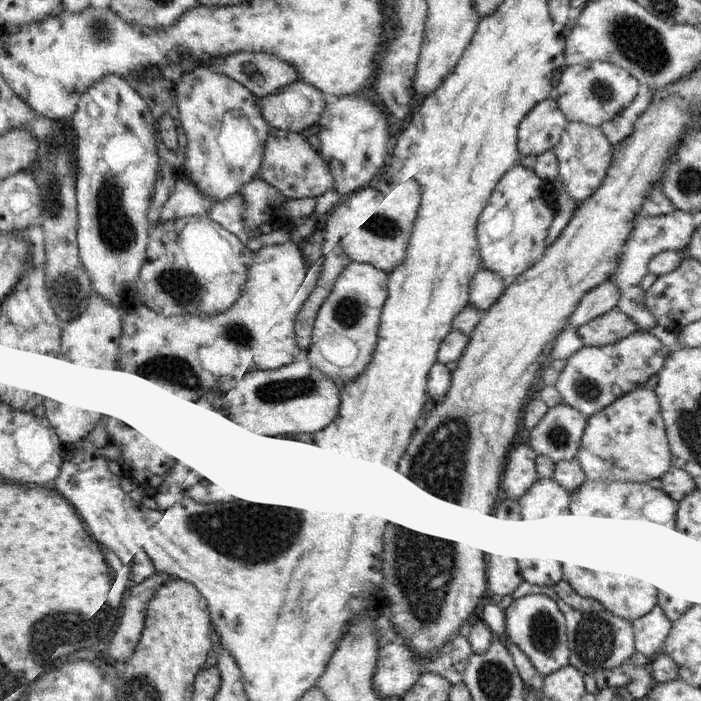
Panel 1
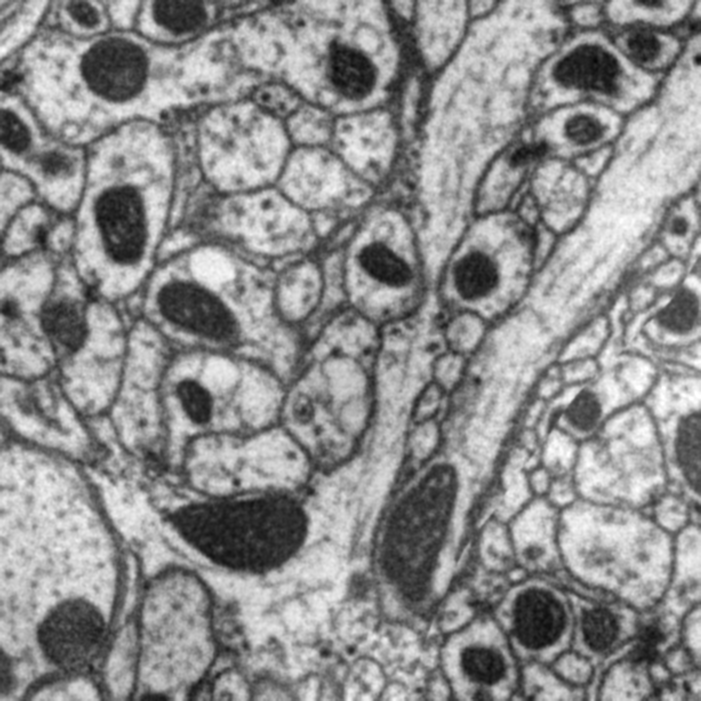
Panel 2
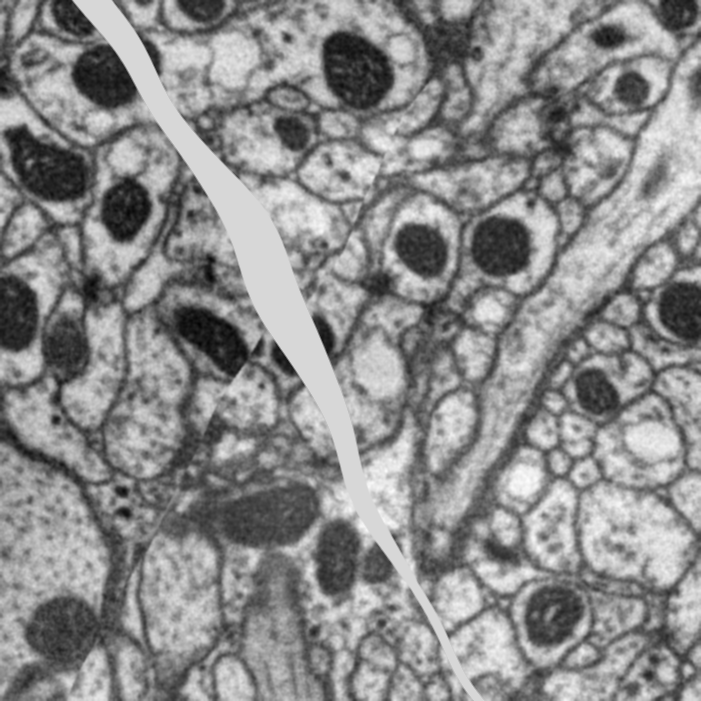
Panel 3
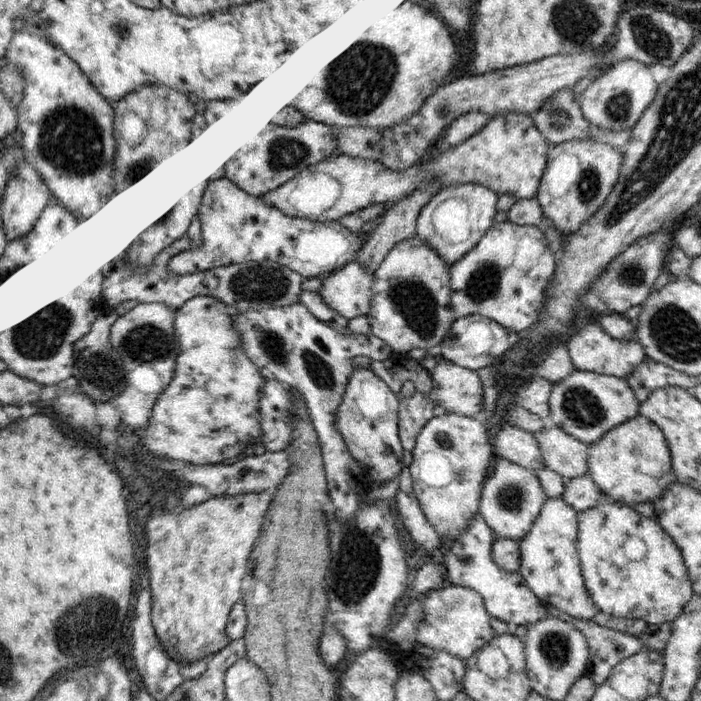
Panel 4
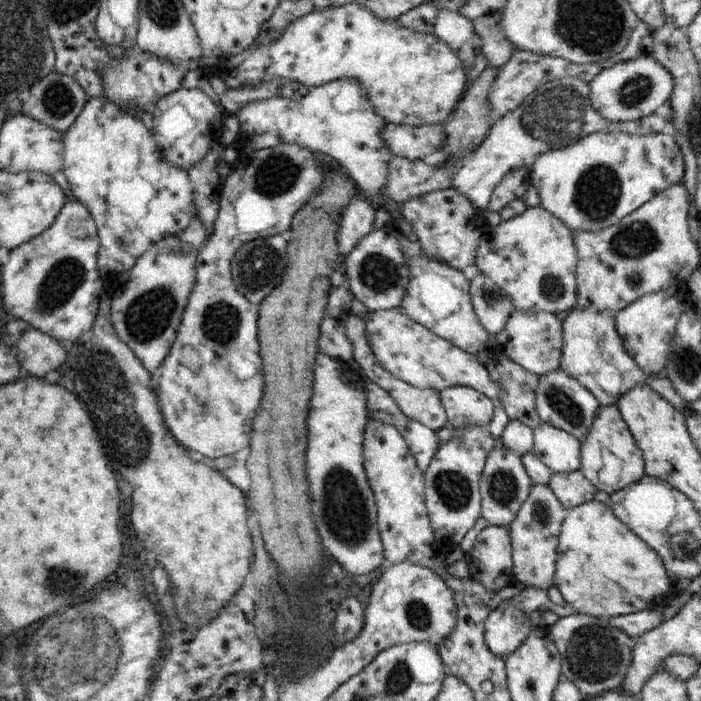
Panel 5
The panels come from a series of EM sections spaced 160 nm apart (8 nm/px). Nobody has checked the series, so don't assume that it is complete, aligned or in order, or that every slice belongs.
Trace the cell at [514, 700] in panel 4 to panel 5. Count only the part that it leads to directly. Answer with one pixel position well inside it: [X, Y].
[506, 629]

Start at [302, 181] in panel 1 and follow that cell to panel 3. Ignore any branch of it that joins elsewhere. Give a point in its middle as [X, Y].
[365, 176]

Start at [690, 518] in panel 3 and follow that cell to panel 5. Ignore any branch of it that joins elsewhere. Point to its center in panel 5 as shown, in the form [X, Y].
[657, 513]

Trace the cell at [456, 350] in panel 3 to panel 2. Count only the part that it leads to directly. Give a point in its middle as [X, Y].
[450, 369]

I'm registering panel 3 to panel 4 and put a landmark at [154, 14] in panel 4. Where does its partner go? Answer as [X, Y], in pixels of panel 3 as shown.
[166, 38]

